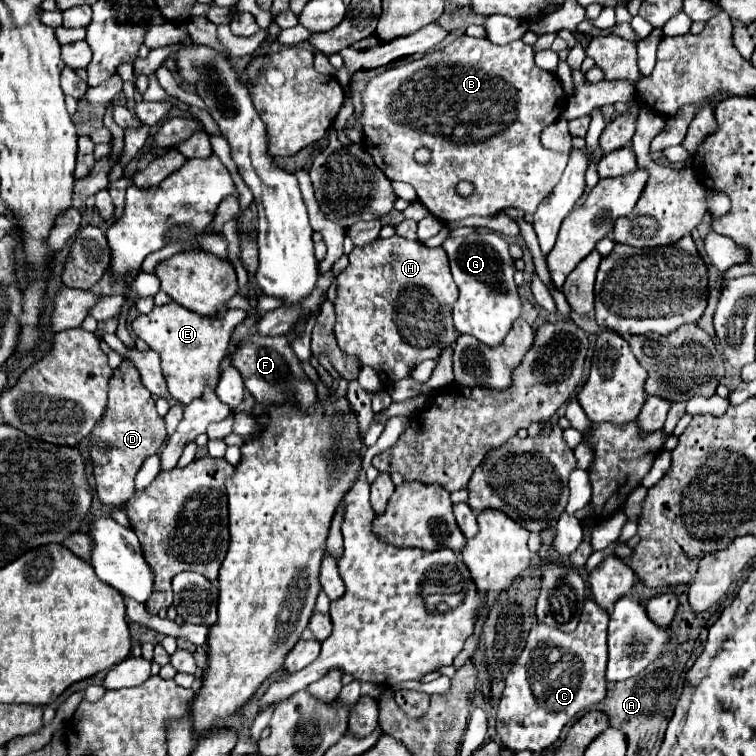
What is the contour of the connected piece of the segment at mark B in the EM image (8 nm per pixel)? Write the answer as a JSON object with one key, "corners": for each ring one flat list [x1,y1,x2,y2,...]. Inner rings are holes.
{"corners":[[461,36,445,48,385,70,371,78,363,92,363,112,359,122,363,126,365,152,369,152,377,168,389,180,411,184,421,204,443,222,467,216,495,216,509,206,535,214,541,200,547,198,559,182,569,154,547,150,539,142,541,130,561,116,565,90,551,72,537,68,533,58,533,48,523,40,497,46,487,38],[419,148,431,152,427,164,415,160,415,150],[463,180,471,182,475,188,467,198,457,192,457,184]]}

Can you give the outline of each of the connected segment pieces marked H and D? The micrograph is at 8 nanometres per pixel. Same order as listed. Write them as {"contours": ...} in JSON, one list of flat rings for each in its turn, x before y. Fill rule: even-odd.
{"contours":[[[399,236,387,240,375,240,367,246,355,246,349,254,349,266,337,276,337,296,335,306,335,336,343,352,357,356,361,366,371,366,379,370,385,380,401,380,411,374,411,370,427,360,437,358,447,346,455,344,455,326,451,320,451,310,457,300,457,284,451,278,449,262,445,250,425,248,419,242,411,242]],[[123,360,119,368,113,370,109,382,109,404,101,422,93,428,89,440,89,456,93,462,93,476,97,484,97,496,109,508,121,508,135,492,135,474,139,472,143,460,155,454,167,440,165,420,155,410,155,398,141,384,137,368]]]}

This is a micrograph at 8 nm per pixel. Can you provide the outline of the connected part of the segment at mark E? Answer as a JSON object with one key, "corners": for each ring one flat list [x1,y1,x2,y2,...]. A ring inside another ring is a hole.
{"corners":[[171,302,165,306,155,306,147,316,139,316,133,322,133,332,137,338,143,338,149,348,161,354,161,368,167,378,169,394,175,402,187,406,191,400,203,398,205,386,217,386,221,362,231,342,231,332,243,318,245,310,227,310,221,318,205,318]]}

